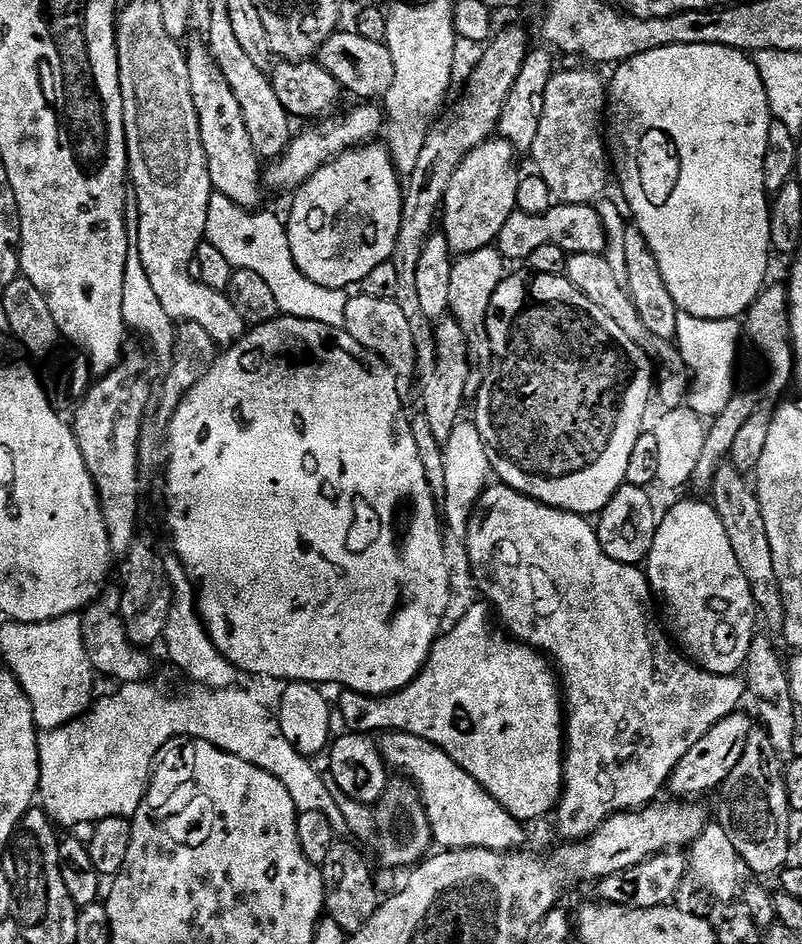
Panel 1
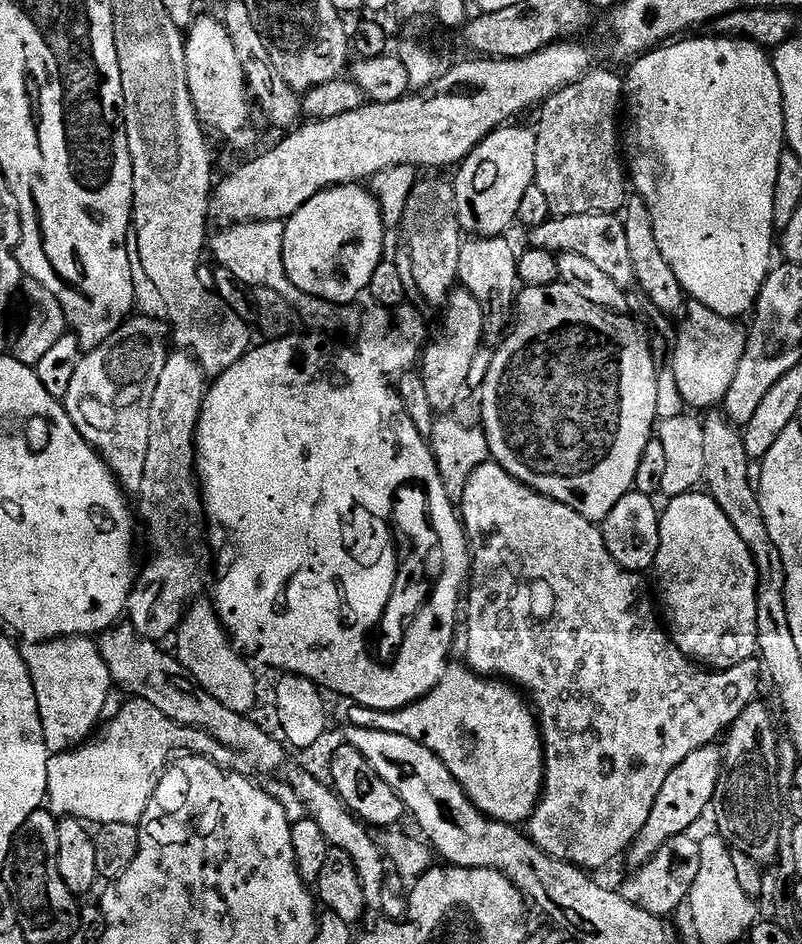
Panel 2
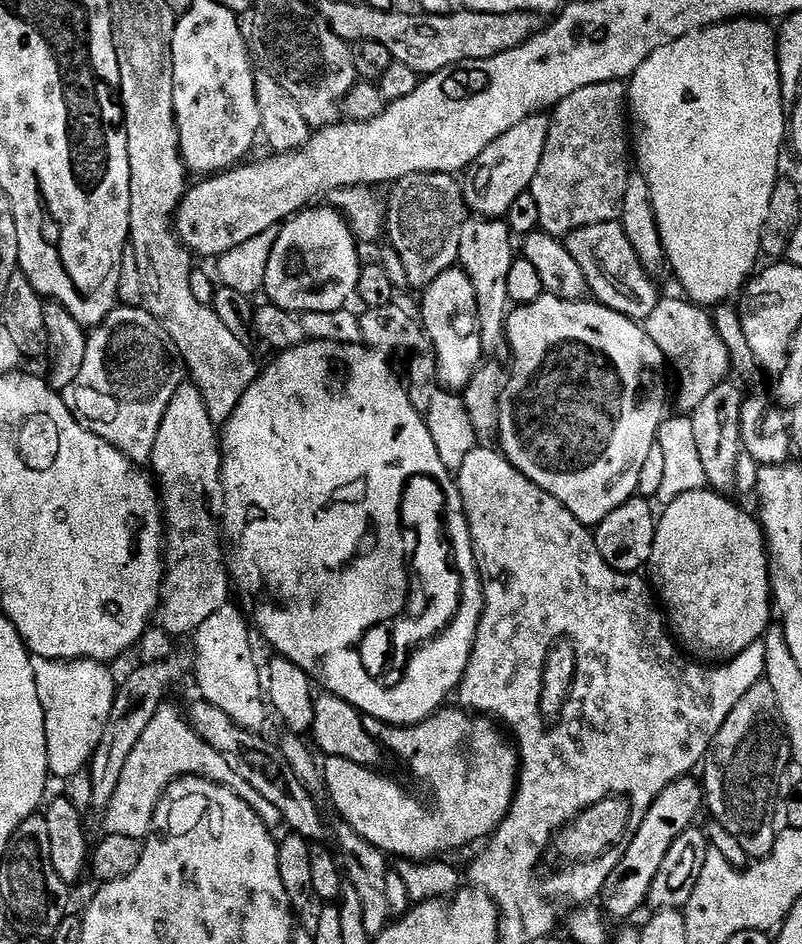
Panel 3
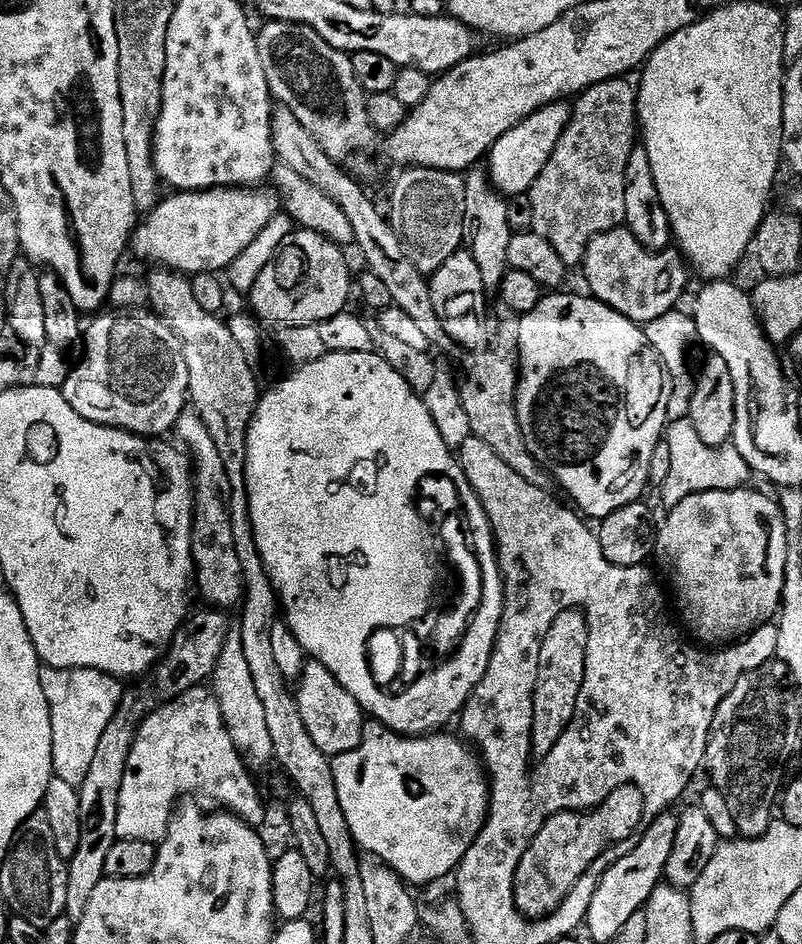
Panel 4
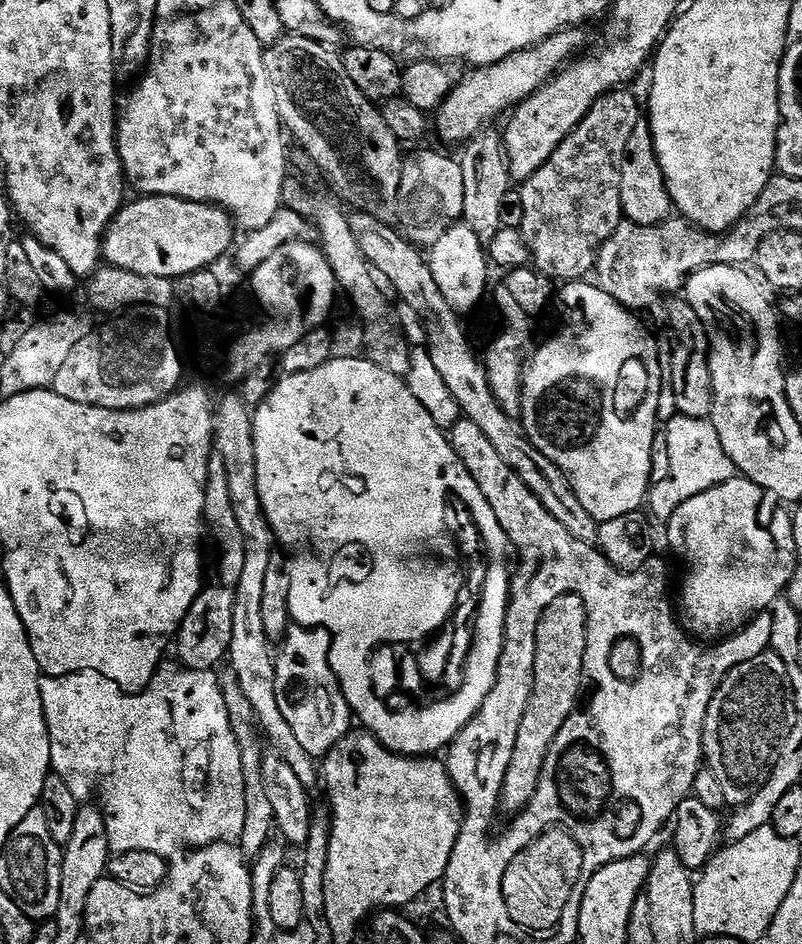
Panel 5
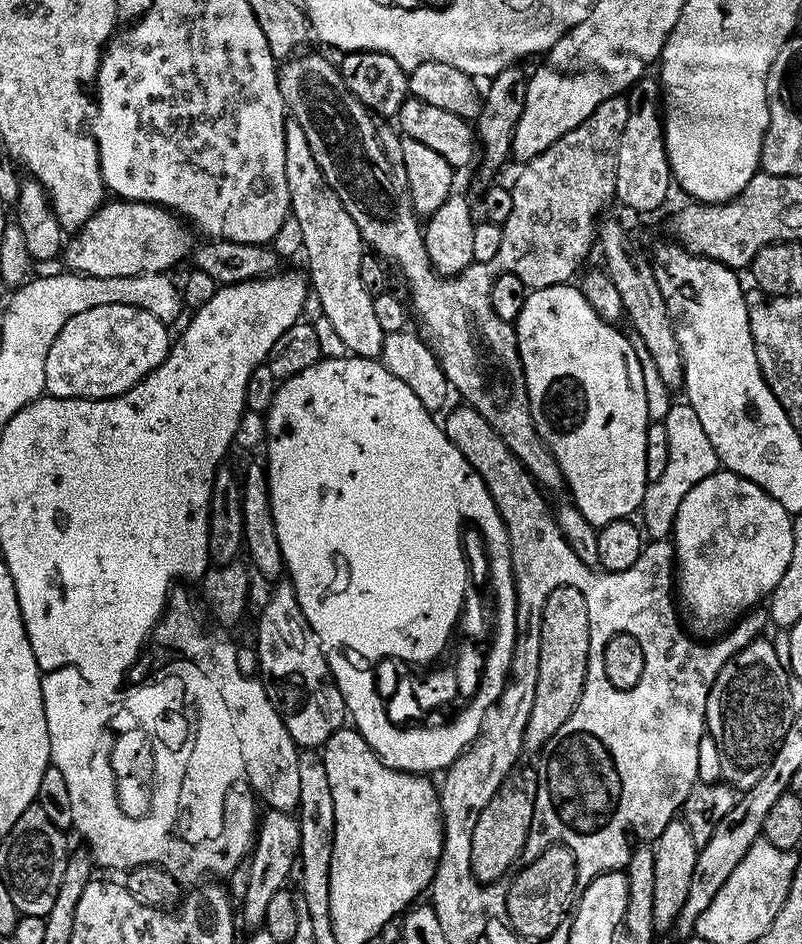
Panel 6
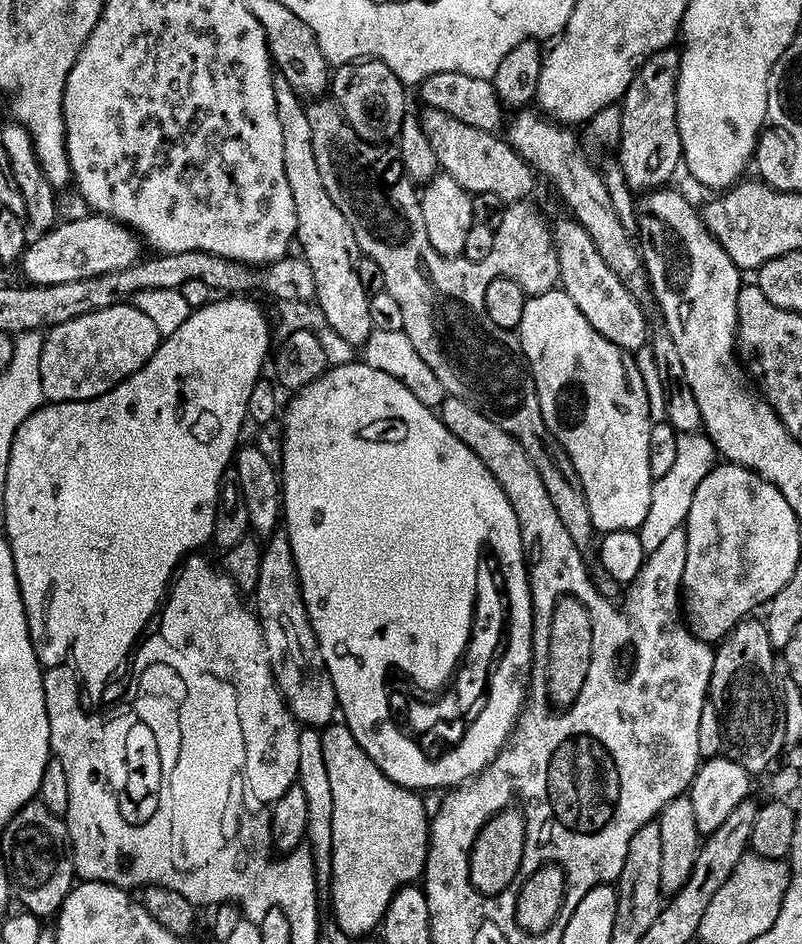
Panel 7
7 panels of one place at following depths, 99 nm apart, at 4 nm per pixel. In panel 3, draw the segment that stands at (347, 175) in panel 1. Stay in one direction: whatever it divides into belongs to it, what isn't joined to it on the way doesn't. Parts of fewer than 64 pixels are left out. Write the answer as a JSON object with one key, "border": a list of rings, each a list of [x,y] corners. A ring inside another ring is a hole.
{"border":[[[309,206],[304,209],[303,212],[296,213],[295,216],[292,217],[291,220],[287,221],[280,228],[280,233],[278,234],[278,238],[274,242],[274,246],[272,247],[272,253],[270,254],[270,258],[268,259],[268,271],[269,274],[264,278],[264,292],[267,293],[267,299],[278,306],[282,306],[283,309],[287,310],[288,312],[294,312],[297,314],[305,314],[307,312],[332,312],[338,311],[343,309],[348,299],[353,299],[356,296],[356,287],[358,286],[358,278],[360,276],[361,267],[362,267],[362,260],[360,260],[360,252],[356,247],[358,247],[358,241],[356,238],[355,232],[352,231],[352,227],[349,226],[347,219],[337,209],[331,206],[323,206],[324,208],[316,208],[317,206]],[[287,264],[293,264],[296,268],[301,268],[304,272],[312,272],[312,277],[308,276],[275,276],[275,272],[280,272],[283,270]]]}

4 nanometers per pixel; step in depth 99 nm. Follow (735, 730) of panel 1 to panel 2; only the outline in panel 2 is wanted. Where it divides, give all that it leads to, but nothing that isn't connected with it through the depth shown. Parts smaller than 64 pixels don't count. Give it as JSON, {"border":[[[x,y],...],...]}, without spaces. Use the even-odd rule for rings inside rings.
{"border":[[[709,746],[694,750],[690,758],[678,762],[674,770],[670,770],[670,778],[662,782],[662,790],[658,790],[658,798],[654,798],[654,806],[650,810],[650,818],[646,818],[646,826],[642,826],[636,835],[635,842],[626,853],[629,869],[641,868],[646,861],[670,838],[685,835],[700,820],[703,812],[712,807],[712,799],[716,793],[716,783],[722,771],[722,752],[719,747]]]}

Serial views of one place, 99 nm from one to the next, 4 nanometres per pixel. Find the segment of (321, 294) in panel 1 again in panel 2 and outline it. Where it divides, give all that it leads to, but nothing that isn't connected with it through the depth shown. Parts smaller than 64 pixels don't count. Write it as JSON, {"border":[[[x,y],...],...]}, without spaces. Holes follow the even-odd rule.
{"border":[[[255,220],[249,224],[229,224],[219,229],[221,232],[211,237],[210,256],[217,261],[219,267],[230,270],[236,281],[252,288],[269,288],[278,290],[286,302],[295,308],[308,308],[308,312],[320,312],[324,308],[324,300],[315,296],[307,296],[298,290],[288,277],[284,275],[284,259],[282,258],[282,242],[284,241],[284,224],[278,220]]]}

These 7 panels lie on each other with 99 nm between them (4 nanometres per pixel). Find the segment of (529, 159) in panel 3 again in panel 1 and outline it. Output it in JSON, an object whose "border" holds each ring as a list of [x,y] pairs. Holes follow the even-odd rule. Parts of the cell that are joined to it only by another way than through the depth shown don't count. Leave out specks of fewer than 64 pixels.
{"border":[[[493,138],[478,146],[478,150],[474,150],[468,155],[466,162],[458,166],[458,174],[454,174],[450,190],[446,190],[442,209],[442,234],[448,239],[448,247],[453,253],[463,254],[495,245],[496,235],[500,233],[502,226],[506,226],[506,218],[517,211],[516,199],[522,176],[521,173],[516,173],[516,159],[518,153],[507,140]]]}

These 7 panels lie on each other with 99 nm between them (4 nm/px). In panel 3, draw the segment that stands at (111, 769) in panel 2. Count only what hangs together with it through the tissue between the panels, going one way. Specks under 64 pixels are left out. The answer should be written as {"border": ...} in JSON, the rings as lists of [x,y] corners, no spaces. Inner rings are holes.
{"border":[[[33,656],[34,682],[38,682],[38,702],[42,702],[42,710],[46,718],[46,754],[48,755],[48,771],[53,777],[76,776],[89,767],[94,750],[102,738],[102,730],[106,730],[106,722],[110,718],[110,710],[114,706],[118,680],[112,677],[107,663],[99,660],[48,660],[46,657]],[[161,706],[158,714],[150,718],[150,726],[146,726],[146,734],[138,738],[138,746],[134,746],[134,754],[130,754],[126,762],[126,770],[122,770],[122,778],[106,805],[107,831],[111,834],[126,834],[128,838],[138,838],[143,841],[153,829],[152,819],[165,790],[175,780],[186,775],[205,776],[216,784],[234,789],[259,814],[265,825],[271,828],[277,827],[281,819],[275,806],[266,802],[250,786],[244,774],[235,768],[228,757],[211,748],[202,737],[198,736],[196,729],[181,713],[179,716],[174,709],[168,707]]]}

